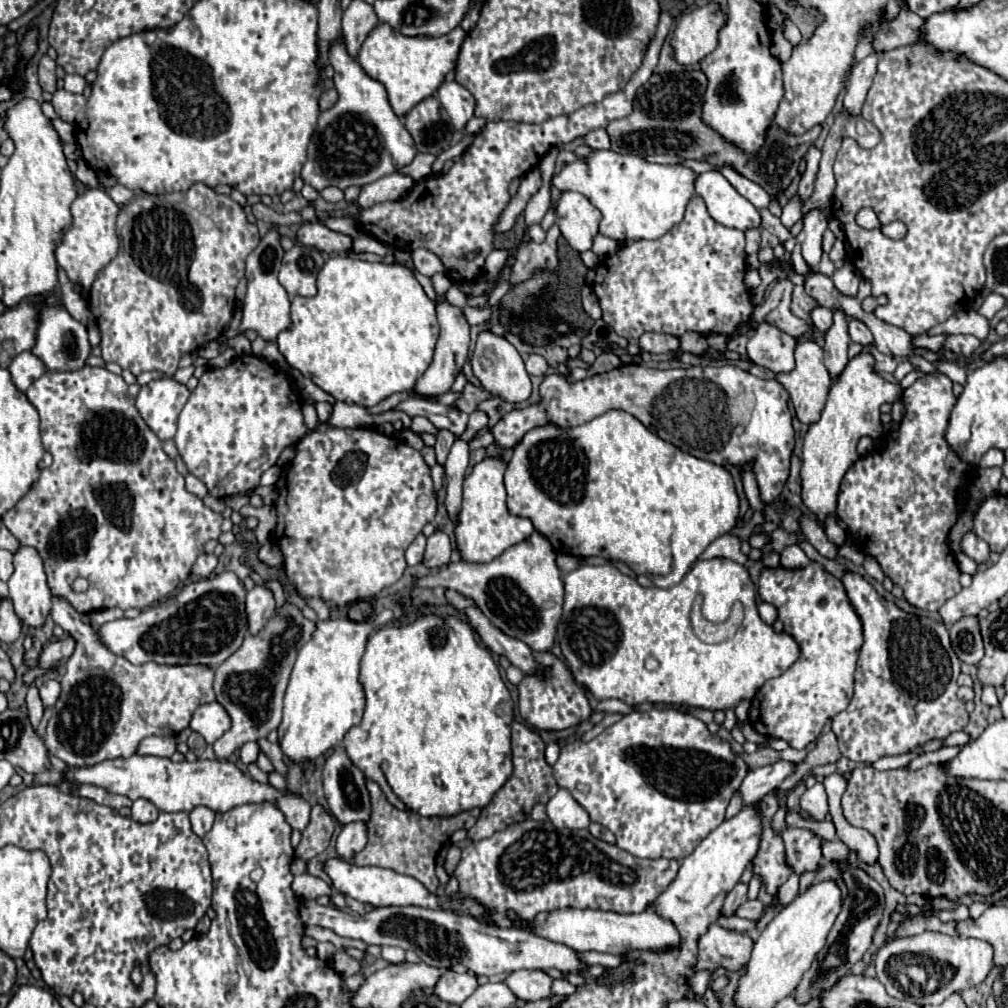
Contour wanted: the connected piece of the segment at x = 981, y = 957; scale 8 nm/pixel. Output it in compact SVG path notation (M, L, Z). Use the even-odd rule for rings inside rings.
M921 933L911 937L897 937L887 941L875 955L875 973L877 979L885 985L887 993L895 999L907 999L917 1005L939 1005L953 991L959 993L963 989L971 989L979 985L993 967L993 949L979 939L963 939L951 937L943 933ZM915 971L925 971L925 979ZM895 973L905 973L911 981L911 987L905 991L897 981ZM923 981L923 983L919 983Z

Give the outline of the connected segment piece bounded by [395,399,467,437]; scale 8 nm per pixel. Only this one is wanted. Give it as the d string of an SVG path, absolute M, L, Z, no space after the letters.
M405 399L395 409L405 411L409 417L425 416L435 427L449 429L455 437L463 435L467 429L467 413L451 405L443 405L425 399Z

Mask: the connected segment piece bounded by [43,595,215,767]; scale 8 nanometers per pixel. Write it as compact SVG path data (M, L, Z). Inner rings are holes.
M51 597L51 617L55 625L67 631L75 639L75 651L67 661L67 673L61 677L61 695L57 703L51 707L51 719L47 723L45 747L51 755L59 757L71 767L97 765L105 759L115 757L131 757L137 751L141 739L149 735L179 735L189 727L193 711L203 705L215 701L213 677L215 671L207 665L159 665L159 663L143 663L133 665L119 655L113 655L101 641L97 639L91 625L81 621L81 615L71 607L71 603L63 597Z

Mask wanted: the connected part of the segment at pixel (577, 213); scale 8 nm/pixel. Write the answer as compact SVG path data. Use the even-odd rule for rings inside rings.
M565 191L557 203L557 225L569 245L583 253L589 251L597 235L601 211L577 191Z

